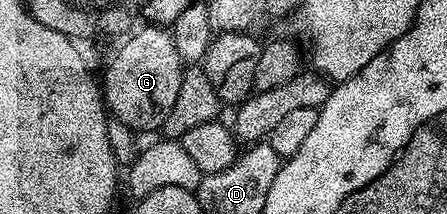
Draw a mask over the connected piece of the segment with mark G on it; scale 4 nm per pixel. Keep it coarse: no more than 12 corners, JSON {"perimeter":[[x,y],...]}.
{"perimeter":[[133,30],[102,78],[136,133],[165,126],[186,70],[171,30]]}

